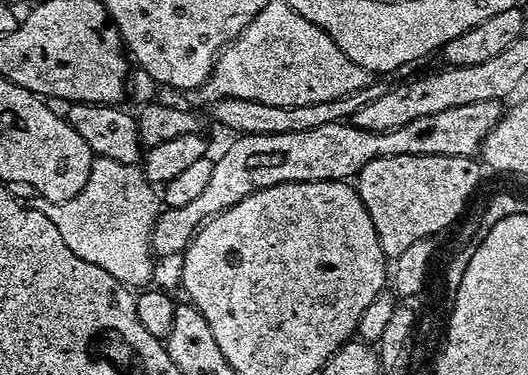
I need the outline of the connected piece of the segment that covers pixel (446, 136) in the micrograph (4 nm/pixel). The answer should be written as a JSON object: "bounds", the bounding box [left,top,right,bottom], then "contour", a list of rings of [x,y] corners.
{"bounds":[376,99,502,155],"contour":[[[495,99],[477,100],[470,104],[460,104],[439,112],[416,116],[408,124],[400,128],[383,131],[376,148],[380,155],[394,153],[432,153],[432,152],[466,152],[480,143],[492,130],[502,115],[502,107]]]}

